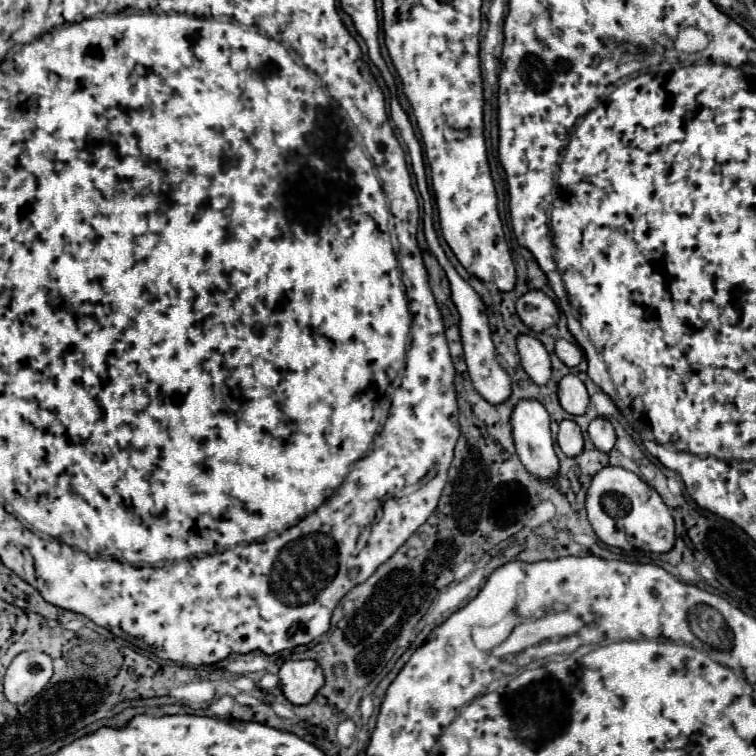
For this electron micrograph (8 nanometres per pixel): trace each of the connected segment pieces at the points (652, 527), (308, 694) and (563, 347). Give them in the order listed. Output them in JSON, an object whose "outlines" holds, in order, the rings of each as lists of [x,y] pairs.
{"outlines":[[[[607,466],[599,470],[587,490],[585,508],[591,528],[607,546],[615,546],[621,550],[669,552],[675,544],[673,516],[663,504],[661,496],[637,474],[625,468]]],[[[287,660],[279,668],[281,690],[293,704],[309,704],[323,686],[323,670],[315,660]]],[[[563,338],[557,340],[557,344],[555,344],[555,354],[557,354],[559,360],[561,360],[563,364],[567,364],[569,368],[571,368],[571,366],[577,366],[577,364],[581,362],[581,358],[583,358],[583,350],[581,350],[577,344],[573,344],[573,342],[569,342],[569,340],[563,340]]]]}

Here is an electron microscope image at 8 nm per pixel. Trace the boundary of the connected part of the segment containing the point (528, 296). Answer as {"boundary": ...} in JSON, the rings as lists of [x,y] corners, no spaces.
{"boundary":[[[529,290],[517,300],[517,314],[527,328],[533,332],[543,332],[559,320],[559,310],[555,302],[541,290]]]}

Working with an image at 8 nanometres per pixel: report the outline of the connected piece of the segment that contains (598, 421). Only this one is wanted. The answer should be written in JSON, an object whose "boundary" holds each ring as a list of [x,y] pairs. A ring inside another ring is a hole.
{"boundary":[[[595,418],[589,424],[589,438],[597,450],[609,452],[615,446],[615,428],[607,418]]]}

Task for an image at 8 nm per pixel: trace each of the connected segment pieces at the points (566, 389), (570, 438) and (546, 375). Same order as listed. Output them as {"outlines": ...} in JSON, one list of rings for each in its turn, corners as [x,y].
{"outlines":[[[[567,374],[561,378],[559,382],[559,402],[561,406],[573,414],[573,416],[579,416],[579,414],[585,414],[587,410],[587,404],[589,404],[589,394],[587,394],[587,388],[585,384],[575,376],[575,374]]],[[[563,420],[559,424],[559,434],[557,434],[557,444],[563,450],[565,456],[577,456],[583,450],[583,434],[581,428],[577,426],[575,420]]],[[[519,334],[515,342],[523,370],[535,384],[545,386],[551,378],[551,360],[545,346],[531,334]]]]}

